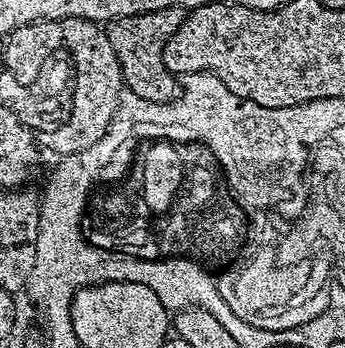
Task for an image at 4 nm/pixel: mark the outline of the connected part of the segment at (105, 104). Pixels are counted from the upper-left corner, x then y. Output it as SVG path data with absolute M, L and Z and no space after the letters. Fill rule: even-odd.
M77 19L77 27L81 27L81 39L77 39L77 35L69 35L69 43L73 43L73 51L77 51L77 67L81 67L77 111L73 111L73 119L69 119L57 135L49 135L49 139L44 139L40 144L45 151L54 151L57 157L74 155L99 141L99 137L107 131L107 125L111 125L123 94L119 57L115 57L115 49L111 49L105 27L86 19Z

